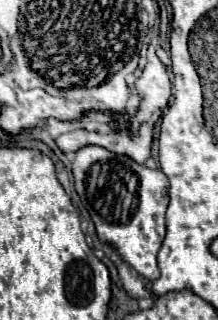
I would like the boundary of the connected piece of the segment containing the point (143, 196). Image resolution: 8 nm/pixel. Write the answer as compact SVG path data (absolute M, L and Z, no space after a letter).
M96 145L82 147L76 153L76 159L72 161L72 173L74 173L76 191L80 195L84 209L90 213L90 219L96 227L98 239L102 243L110 243L112 247L116 247L118 255L122 255L122 259L130 267L134 267L142 277L146 277L148 281L156 281L160 277L156 257L158 257L158 251L160 251L164 235L166 235L166 219L164 219L166 203L168 203L166 175L162 175L160 169L148 169L144 165L134 163L130 157L116 155L104 147L96 147Z

